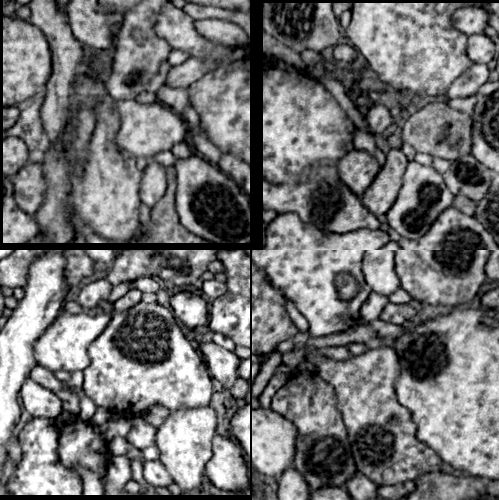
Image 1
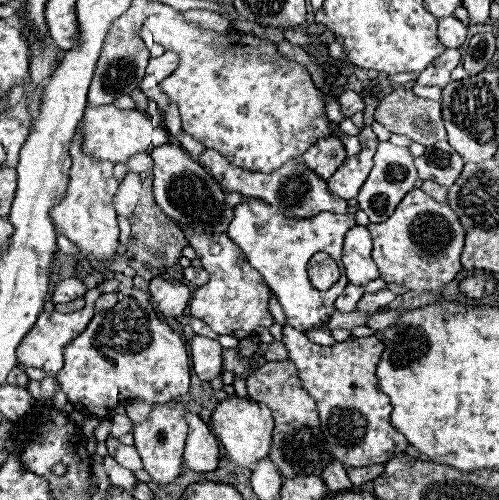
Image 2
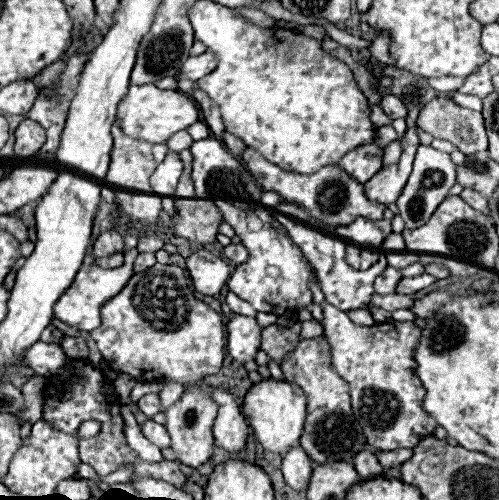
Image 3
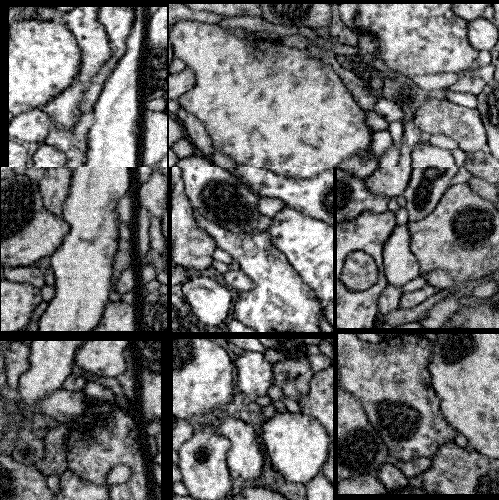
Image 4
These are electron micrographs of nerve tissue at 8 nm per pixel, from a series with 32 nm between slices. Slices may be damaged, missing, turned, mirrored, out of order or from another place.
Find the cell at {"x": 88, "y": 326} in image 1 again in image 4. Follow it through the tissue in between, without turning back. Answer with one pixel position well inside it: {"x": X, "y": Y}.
{"x": 103, "y": 354}

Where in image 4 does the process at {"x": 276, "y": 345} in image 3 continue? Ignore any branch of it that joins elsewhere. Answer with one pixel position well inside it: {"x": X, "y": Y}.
{"x": 293, "y": 377}

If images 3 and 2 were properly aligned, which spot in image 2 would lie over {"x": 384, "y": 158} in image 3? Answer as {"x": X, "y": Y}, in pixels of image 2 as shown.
{"x": 345, "y": 155}

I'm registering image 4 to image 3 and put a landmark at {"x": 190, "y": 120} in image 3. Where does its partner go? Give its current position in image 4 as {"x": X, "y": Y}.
{"x": 174, "y": 137}

